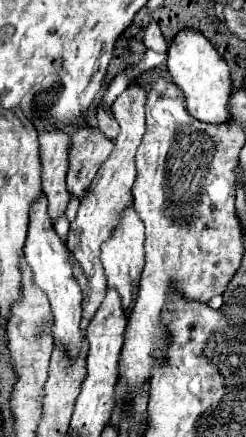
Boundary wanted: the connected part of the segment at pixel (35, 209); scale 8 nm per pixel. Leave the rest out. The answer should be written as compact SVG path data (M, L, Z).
M40 194L40 200L32 206L30 212L30 228L28 228L28 240L24 244L24 258L32 268L34 282L36 286L48 296L52 314L54 314L54 324L52 324L52 336L54 342L66 348L70 354L76 354L80 350L82 342L82 332L80 332L80 304L82 304L82 290L78 286L78 280L72 272L72 264L68 260L68 248L64 240L56 234L54 224L46 212L48 202L44 200L44 194Z

